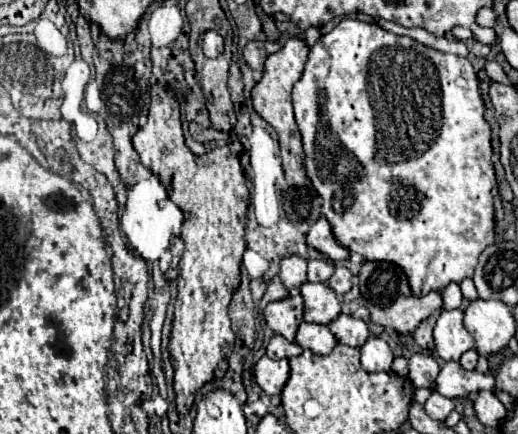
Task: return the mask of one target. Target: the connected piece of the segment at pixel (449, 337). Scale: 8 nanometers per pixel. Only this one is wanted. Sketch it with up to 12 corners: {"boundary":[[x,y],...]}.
{"boundary":[[460,309],[442,311],[434,327],[434,351],[458,361],[474,347]]}

